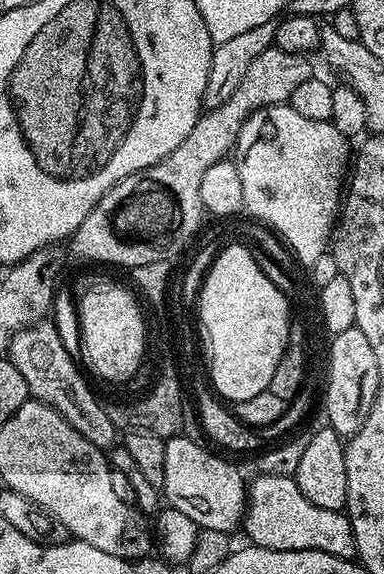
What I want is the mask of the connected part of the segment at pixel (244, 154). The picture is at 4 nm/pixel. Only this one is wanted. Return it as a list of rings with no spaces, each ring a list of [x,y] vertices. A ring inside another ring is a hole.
[[[271,104],[265,108],[259,108],[254,114],[250,114],[248,121],[242,126],[242,130],[236,139],[234,149],[234,163],[239,170],[240,178],[244,181],[245,195],[248,198],[249,207],[252,207],[254,212],[265,216],[265,219],[272,220],[278,228],[284,229],[284,244],[290,249],[295,257],[297,265],[311,266],[314,262],[318,262],[318,258],[322,258],[322,254],[329,251],[330,241],[334,235],[334,229],[338,223],[338,213],[342,207],[342,193],[346,188],[346,173],[350,168],[350,152],[348,156],[349,137],[340,133],[331,120],[323,120],[322,122],[314,122],[314,118],[305,118],[303,114],[298,114],[298,110],[294,110],[291,104]]]

